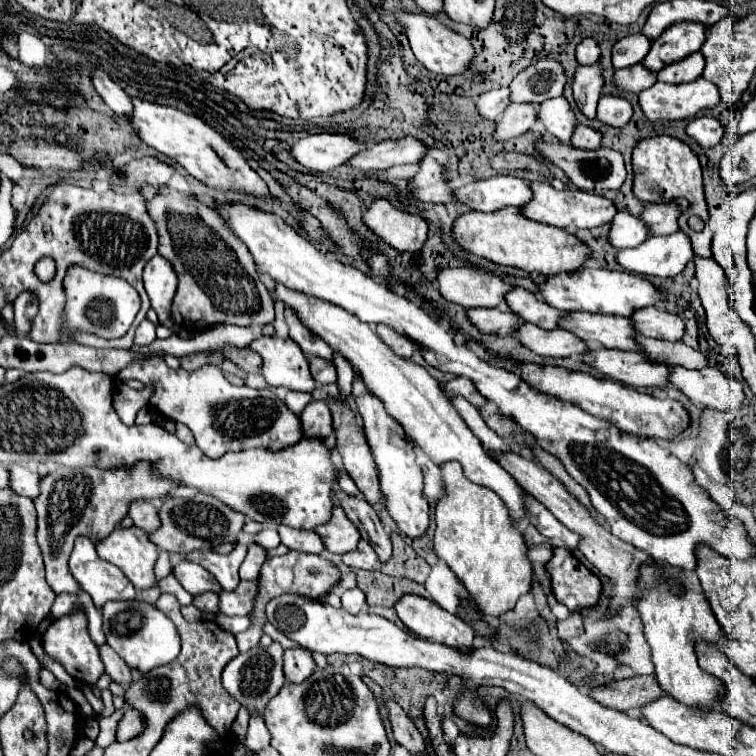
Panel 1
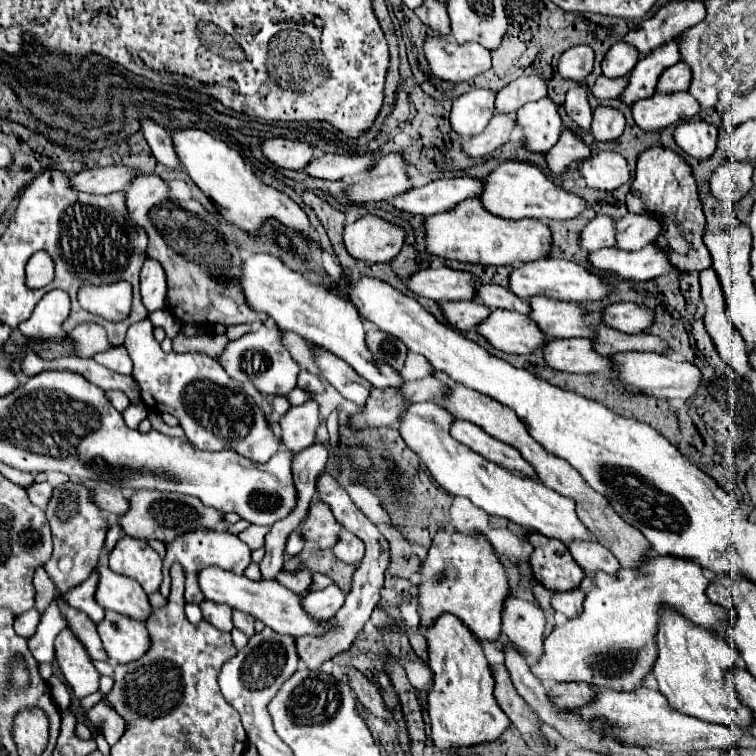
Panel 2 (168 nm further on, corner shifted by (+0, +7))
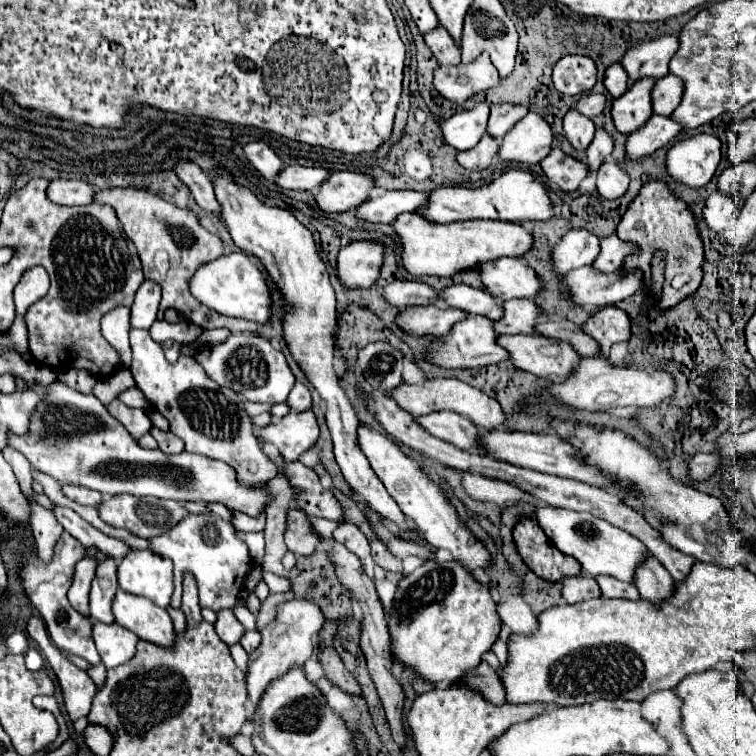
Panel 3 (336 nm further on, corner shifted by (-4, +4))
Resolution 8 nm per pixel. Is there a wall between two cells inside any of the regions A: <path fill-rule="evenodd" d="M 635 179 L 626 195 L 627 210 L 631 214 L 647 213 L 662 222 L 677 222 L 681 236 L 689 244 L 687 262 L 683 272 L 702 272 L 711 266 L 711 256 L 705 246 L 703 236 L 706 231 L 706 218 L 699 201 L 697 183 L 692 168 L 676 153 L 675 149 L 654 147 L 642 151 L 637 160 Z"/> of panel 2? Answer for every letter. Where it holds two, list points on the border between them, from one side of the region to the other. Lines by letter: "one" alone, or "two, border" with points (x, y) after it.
A: one

